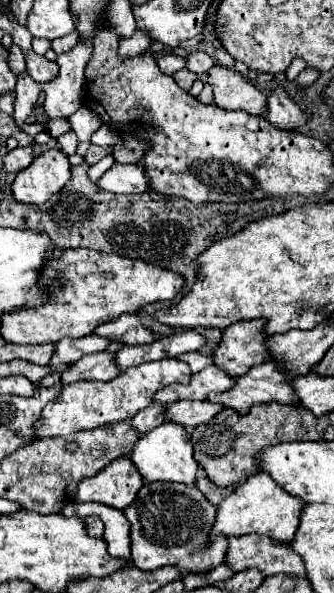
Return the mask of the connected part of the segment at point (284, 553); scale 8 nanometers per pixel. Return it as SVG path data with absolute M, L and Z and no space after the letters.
M265 535L229 537L229 549L225 563L237 573L243 569L259 569L265 577L277 573L289 573L305 577L303 559L291 549L289 543L279 543Z

